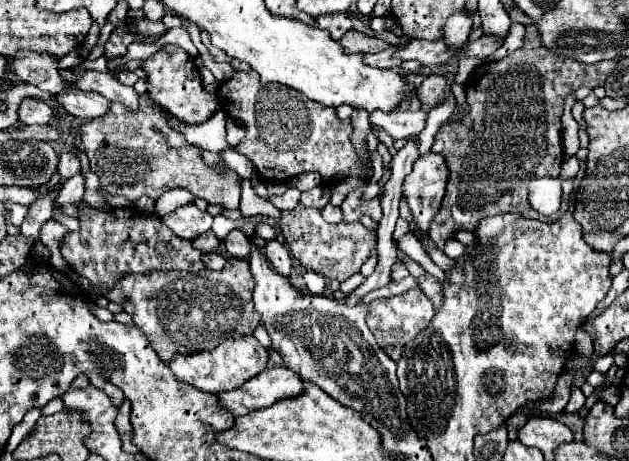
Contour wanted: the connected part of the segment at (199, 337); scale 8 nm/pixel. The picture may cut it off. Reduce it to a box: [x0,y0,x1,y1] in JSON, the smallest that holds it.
[106,257,260,361]

